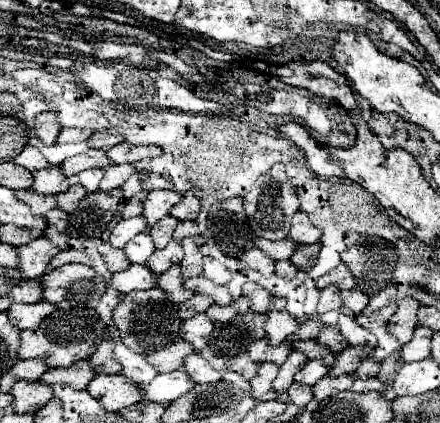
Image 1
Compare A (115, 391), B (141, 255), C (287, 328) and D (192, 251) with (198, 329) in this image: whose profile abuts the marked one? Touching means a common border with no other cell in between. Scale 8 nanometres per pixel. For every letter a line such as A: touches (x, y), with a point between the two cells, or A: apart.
A: apart
B: apart
C: apart
D: apart

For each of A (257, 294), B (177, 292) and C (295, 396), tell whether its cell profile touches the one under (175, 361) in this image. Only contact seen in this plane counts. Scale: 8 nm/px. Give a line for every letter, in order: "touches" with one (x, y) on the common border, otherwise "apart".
A: apart
B: apart
C: apart

